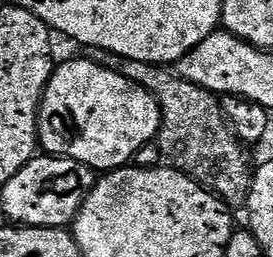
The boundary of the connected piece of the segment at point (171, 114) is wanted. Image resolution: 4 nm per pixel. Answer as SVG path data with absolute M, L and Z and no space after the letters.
M93 47L87 50L87 57L91 63L97 64L98 67L106 68L109 72L117 72L118 75L125 76L130 82L142 86L143 89L150 91L154 96L160 108L159 133L156 135L155 142L164 159L172 166L172 169L189 175L200 186L218 195L228 207L236 208L235 206L239 206L241 208L246 205L248 194L251 191L255 168L250 153L232 133L230 125L223 117L222 103L216 95L209 93L208 90L201 89L199 86L195 86L189 81L185 81L172 71L158 65L127 60L119 55L113 55L109 51Z

